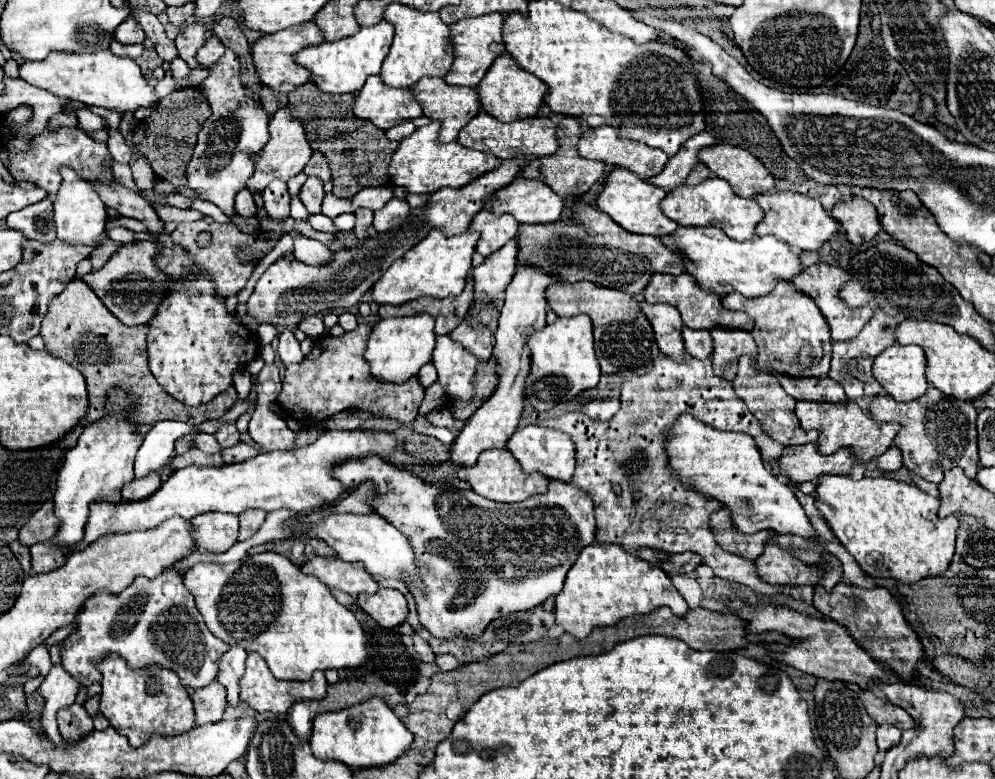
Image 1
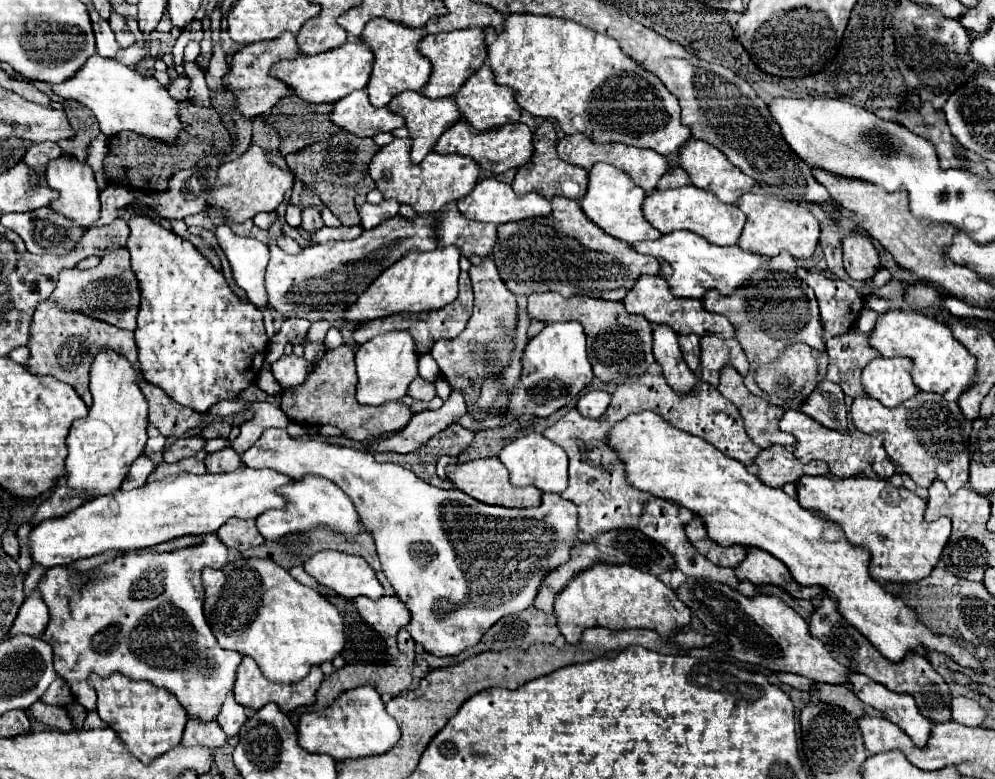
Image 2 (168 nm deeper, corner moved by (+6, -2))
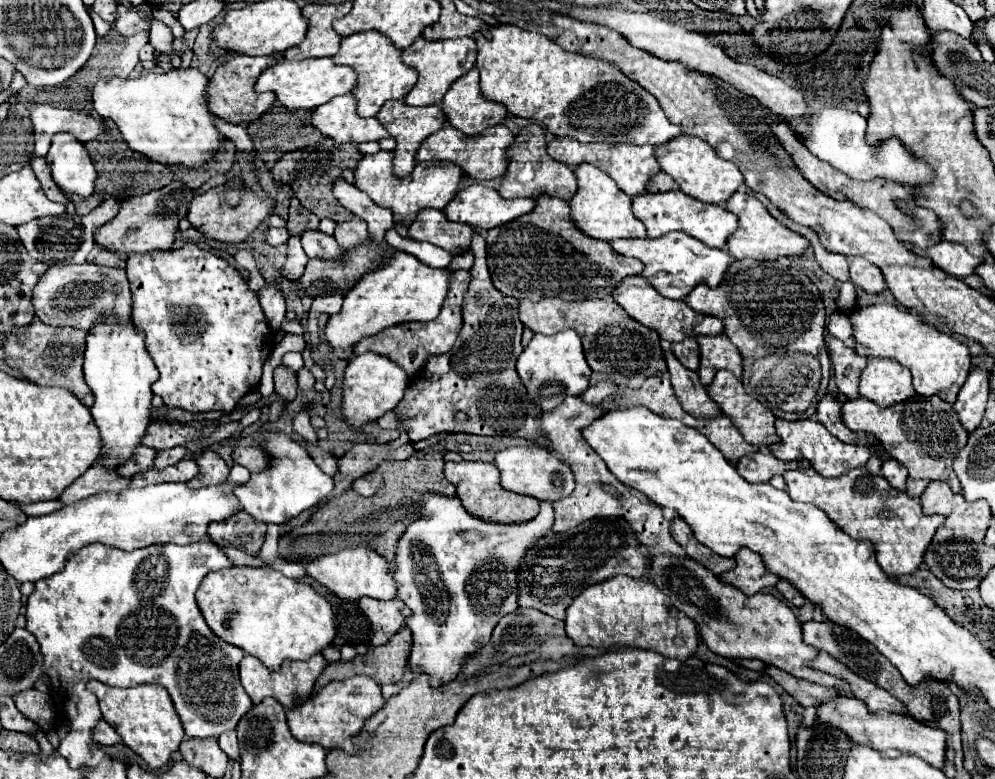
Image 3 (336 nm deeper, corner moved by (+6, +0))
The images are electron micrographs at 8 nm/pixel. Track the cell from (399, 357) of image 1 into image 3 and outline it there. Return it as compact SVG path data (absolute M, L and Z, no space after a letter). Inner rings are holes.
M374 352L360 354L350 360L344 374L342 418L348 422L350 428L360 428L366 422L380 420L386 412L394 410L400 404L406 386L408 386L408 374L400 366L392 364L392 360L378 356Z

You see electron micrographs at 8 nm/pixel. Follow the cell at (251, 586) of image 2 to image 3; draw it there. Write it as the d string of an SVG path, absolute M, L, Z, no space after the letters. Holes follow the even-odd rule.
M224 568L218 572L210 572L196 592L198 608L212 628L216 636L222 640L242 648L246 654L252 654L264 662L268 670L280 670L284 660L306 660L316 652L322 652L332 644L336 634L334 630L334 614L324 596L314 592L308 584L290 580L282 572L274 568Z

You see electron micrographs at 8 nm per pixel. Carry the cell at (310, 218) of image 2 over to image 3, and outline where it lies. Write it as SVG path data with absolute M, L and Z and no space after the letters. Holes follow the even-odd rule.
M306 230L302 234L302 248L308 258L320 258L320 260L342 260L346 254L336 244L334 236L328 236L318 230Z

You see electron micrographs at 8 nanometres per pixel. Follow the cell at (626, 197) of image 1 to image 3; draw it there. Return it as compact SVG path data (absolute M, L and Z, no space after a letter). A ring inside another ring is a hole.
M580 164L574 170L574 176L578 180L578 192L568 202L570 220L582 234L604 242L612 242L616 238L646 238L644 224L632 214L632 198L620 192L620 188L616 188L616 182L606 172L594 168L592 164Z

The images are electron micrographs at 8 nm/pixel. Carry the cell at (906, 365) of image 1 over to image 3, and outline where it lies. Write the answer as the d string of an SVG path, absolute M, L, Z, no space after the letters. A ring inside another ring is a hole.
M870 358L860 376L858 394L880 406L894 406L912 398L916 392L908 368L894 360Z

